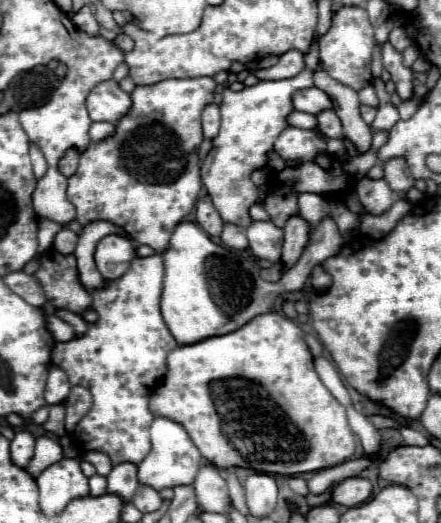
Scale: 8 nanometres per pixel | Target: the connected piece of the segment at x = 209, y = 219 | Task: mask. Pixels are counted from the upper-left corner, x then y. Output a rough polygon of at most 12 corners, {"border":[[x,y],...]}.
{"border":[[209,194],[197,200],[195,214],[209,236],[221,234],[225,222]]}

